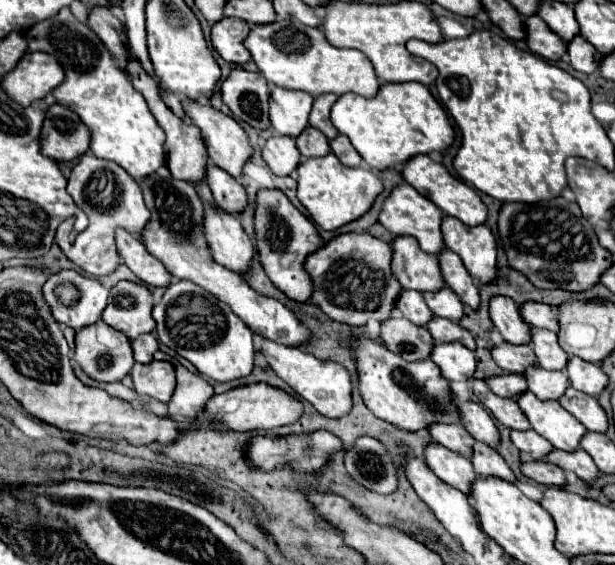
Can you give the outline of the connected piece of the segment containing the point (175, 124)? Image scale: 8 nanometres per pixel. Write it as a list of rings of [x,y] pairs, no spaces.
[[[129,58],[129,64],[127,64],[127,72],[131,76],[131,82],[133,82],[135,90],[139,90],[143,94],[151,114],[155,116],[155,120],[159,122],[159,126],[167,134],[165,150],[167,150],[167,168],[171,170],[171,176],[177,178],[177,180],[191,182],[191,184],[201,184],[205,180],[205,174],[207,174],[207,160],[209,160],[209,156],[207,156],[207,148],[205,148],[205,142],[201,138],[199,128],[195,124],[191,124],[191,122],[179,120],[169,108],[163,108],[163,100],[159,100],[159,92],[155,92],[155,80],[151,80],[143,72],[143,68],[139,68],[139,64],[135,64],[135,60],[131,60],[131,58]]]

